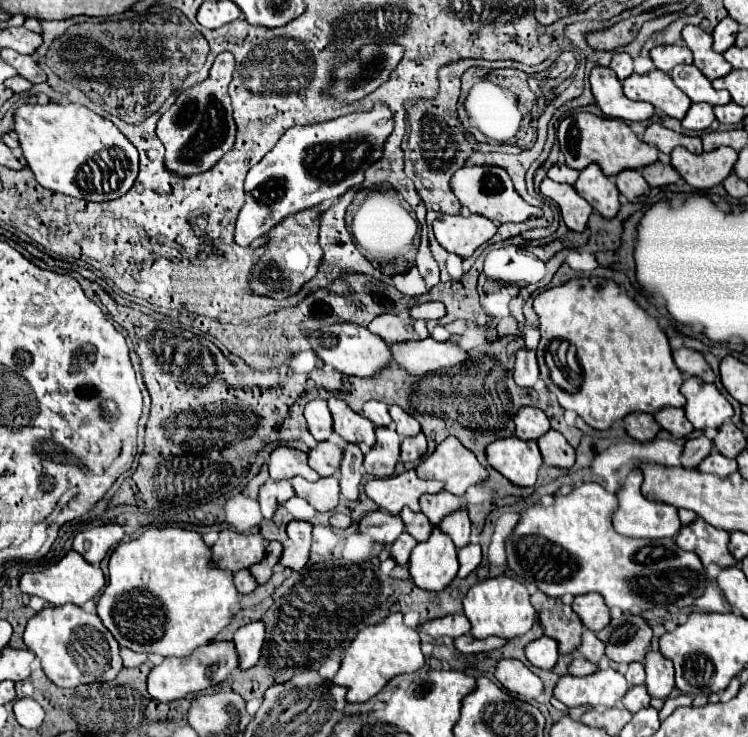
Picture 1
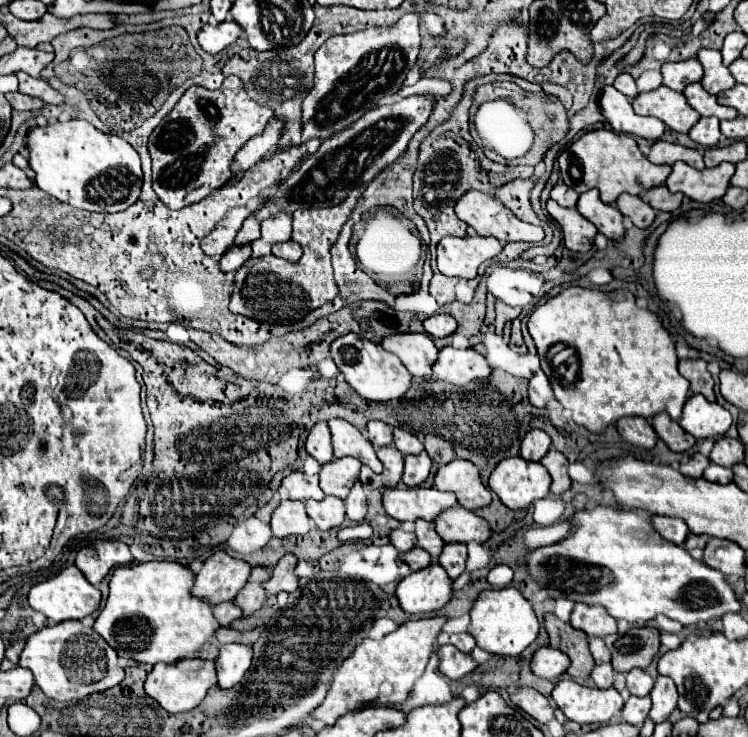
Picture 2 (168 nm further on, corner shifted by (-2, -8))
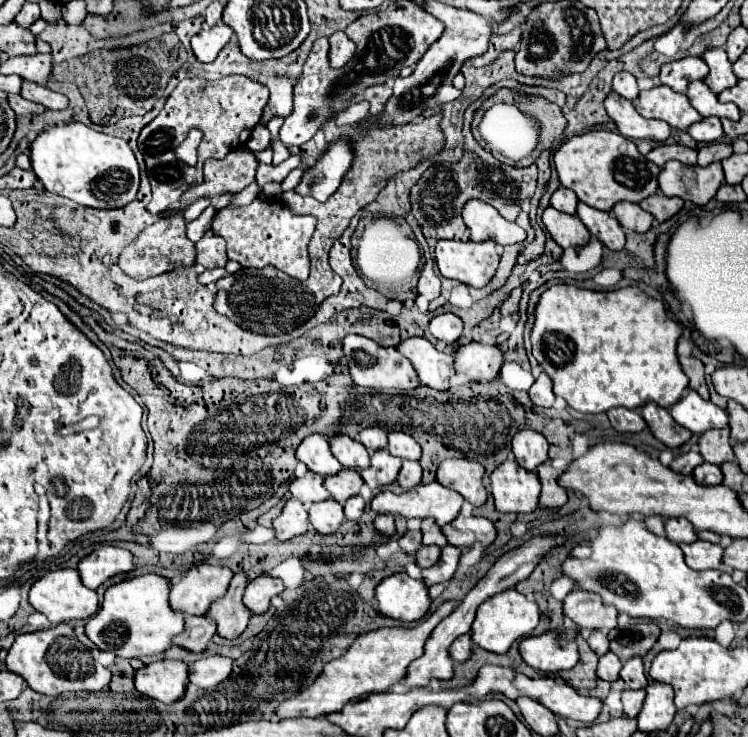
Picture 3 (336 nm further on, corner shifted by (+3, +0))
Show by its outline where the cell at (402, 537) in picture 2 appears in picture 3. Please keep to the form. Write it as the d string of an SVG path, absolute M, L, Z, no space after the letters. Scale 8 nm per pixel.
M406 531L398 543L406 553L416 553L418 547L422 545L422 535L418 531Z

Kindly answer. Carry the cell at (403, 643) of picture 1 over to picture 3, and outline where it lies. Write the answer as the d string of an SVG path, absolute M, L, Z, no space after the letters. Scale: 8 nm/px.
M450 601L442 603L432 615L426 619L420 619L412 627L382 627L370 633L362 633L356 637L356 641L348 647L348 651L340 657L324 665L324 671L320 677L300 695L284 701L276 713L282 719L288 717L322 717L326 713L340 711L344 703L360 699L368 693L384 693L394 683L406 677L408 665L418 659L424 653L424 643L430 637L432 629L452 613L454 605Z

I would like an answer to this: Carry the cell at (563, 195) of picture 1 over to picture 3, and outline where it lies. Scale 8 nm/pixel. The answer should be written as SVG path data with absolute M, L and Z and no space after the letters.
M548 207L548 209L542 213L542 223L544 223L544 229L554 237L554 241L556 241L562 249L586 245L588 239L590 239L590 231L588 231L586 225L580 221L580 217L560 213L560 211L554 209L554 207Z

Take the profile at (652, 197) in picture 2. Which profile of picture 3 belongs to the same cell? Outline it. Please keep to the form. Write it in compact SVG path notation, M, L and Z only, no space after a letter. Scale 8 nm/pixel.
M654 193L652 197L646 197L640 207L648 213L652 213L658 221L666 221L670 219L674 213L678 213L682 209L684 201L678 197L664 197L662 193Z

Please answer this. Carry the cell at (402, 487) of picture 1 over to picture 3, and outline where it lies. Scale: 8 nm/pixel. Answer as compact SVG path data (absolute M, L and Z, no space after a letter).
M432 481L428 485L418 485L408 493L396 495L392 491L378 493L370 507L376 513L392 513L402 517L432 517L438 525L446 525L456 519L464 499L454 489Z

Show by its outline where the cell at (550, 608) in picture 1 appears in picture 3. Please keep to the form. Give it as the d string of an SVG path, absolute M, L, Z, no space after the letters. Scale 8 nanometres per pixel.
M578 633L576 635L576 645L580 649L580 661L568 669L568 671L560 671L558 675L568 681L572 687L586 687L592 689L594 681L596 681L596 663L598 663L598 655L592 653L592 649L588 647L586 639Z

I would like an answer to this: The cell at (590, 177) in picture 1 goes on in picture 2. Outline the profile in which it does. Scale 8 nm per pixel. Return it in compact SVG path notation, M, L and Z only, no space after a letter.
M591 189L589 193L579 197L577 211L591 221L599 233L603 233L611 241L619 241L625 237L625 227L623 227L623 217L615 205L605 205L599 199L597 189Z

